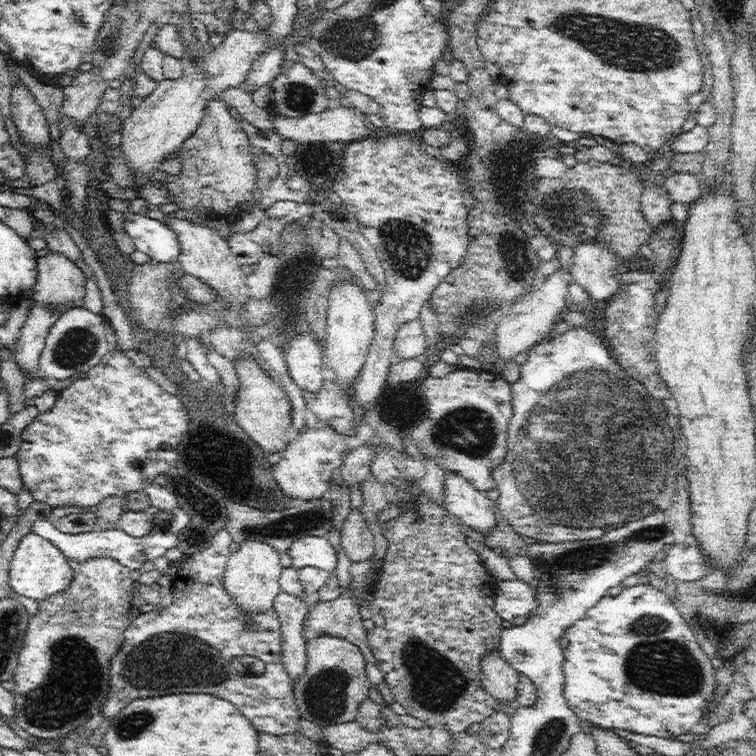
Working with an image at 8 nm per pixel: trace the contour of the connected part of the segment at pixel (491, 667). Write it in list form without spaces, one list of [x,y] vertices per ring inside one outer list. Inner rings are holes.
[[[488,650],[480,660],[482,686],[496,701],[517,703],[519,672],[501,657],[500,651]]]

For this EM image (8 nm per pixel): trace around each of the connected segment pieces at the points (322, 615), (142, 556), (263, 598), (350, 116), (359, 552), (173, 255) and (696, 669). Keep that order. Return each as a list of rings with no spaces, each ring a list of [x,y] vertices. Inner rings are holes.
[[[350,587],[341,591],[341,595],[334,600],[319,601],[310,608],[306,616],[303,626],[306,642],[322,635],[344,638],[360,647],[367,662],[376,663],[358,608]]]
[[[181,507],[174,510],[159,510],[153,516],[152,528],[147,535],[133,537],[126,534],[122,529],[94,530],[89,533],[66,534],[58,530],[53,524],[53,520],[36,520],[32,524],[32,532],[38,536],[54,543],[68,560],[84,562],[92,557],[108,557],[118,561],[122,566],[130,570],[138,570],[144,562],[150,560],[154,562],[158,556],[164,556],[170,548],[178,548],[178,536],[181,536],[182,529],[188,528],[190,516]]]
[[[256,540],[244,541],[236,552],[231,553],[222,574],[222,585],[246,613],[261,613],[273,606],[281,591],[279,578],[284,566],[280,558],[281,555],[272,545]]]
[[[344,105],[326,110],[319,113],[305,114],[301,117],[285,117],[273,113],[271,117],[273,130],[280,134],[286,140],[295,140],[300,144],[311,144],[320,142],[340,141],[350,142],[365,138],[370,135],[370,130],[366,128],[364,123],[364,113],[360,112],[355,107],[344,107]]]
[[[352,510],[340,526],[341,546],[351,562],[371,559],[375,550],[375,536],[362,511]]]
[[[124,214],[125,231],[136,244],[136,250],[150,259],[176,264],[181,254],[176,232],[167,224],[140,214]]]
[[[640,582],[635,586],[626,587],[617,596],[603,596],[602,600],[596,606],[588,609],[579,621],[564,630],[564,637],[569,640],[569,644],[563,650],[563,696],[580,722],[593,723],[604,729],[620,729],[630,733],[660,736],[668,739],[687,734],[694,725],[704,722],[704,709],[707,708],[708,702],[713,698],[717,683],[714,668],[710,662],[711,658],[698,645],[691,625],[684,620],[679,610],[673,605],[669,592],[662,591],[651,584],[647,585]]]

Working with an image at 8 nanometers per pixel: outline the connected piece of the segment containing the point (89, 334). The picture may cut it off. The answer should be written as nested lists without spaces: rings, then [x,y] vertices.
[[[84,306],[66,309],[48,330],[48,338],[40,354],[37,376],[52,381],[76,379],[83,377],[94,366],[100,364],[109,352],[109,345],[104,336],[103,321],[103,315],[90,312]]]

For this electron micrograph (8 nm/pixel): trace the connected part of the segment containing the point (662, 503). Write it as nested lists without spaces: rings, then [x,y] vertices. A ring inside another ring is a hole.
[[[591,326],[572,327],[558,338],[542,340],[535,344],[527,354],[528,360],[521,366],[519,379],[510,386],[512,416],[507,426],[506,456],[504,462],[492,470],[495,488],[500,493],[500,498],[496,502],[499,514],[518,534],[524,534],[524,536],[535,538],[538,541],[557,543],[598,538],[626,523],[640,520],[640,518],[650,516],[658,511],[665,511],[674,498],[675,482],[677,476],[682,472],[676,466],[685,463],[685,456],[673,453],[674,434],[672,430],[681,432],[677,422],[679,410],[676,400],[673,397],[664,401],[654,400],[642,383],[636,382],[636,379],[628,376],[628,373],[620,365],[617,365],[616,358],[612,358],[609,348],[606,348],[606,344],[602,343],[602,339],[594,335]]]

